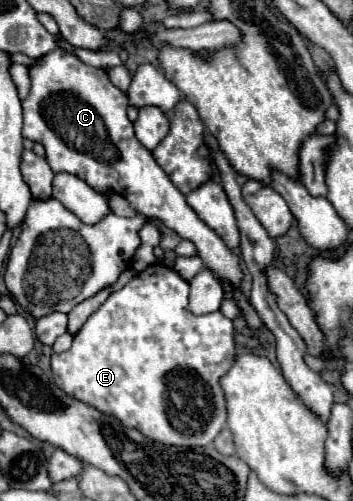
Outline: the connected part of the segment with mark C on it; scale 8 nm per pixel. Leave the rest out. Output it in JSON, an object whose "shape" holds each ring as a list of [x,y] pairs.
{"shape":[[[57,48],[29,66],[29,78],[31,90],[23,100],[23,138],[45,146],[45,156],[53,172],[79,176],[99,192],[111,188],[123,194],[137,212],[161,220],[181,238],[191,240],[215,278],[233,282],[235,286],[239,284],[241,268],[237,256],[197,218],[195,210],[185,202],[185,196],[173,186],[151,152],[139,144],[133,134],[133,124],[127,118],[127,94],[109,82],[103,68],[93,68],[73,52]]]}

